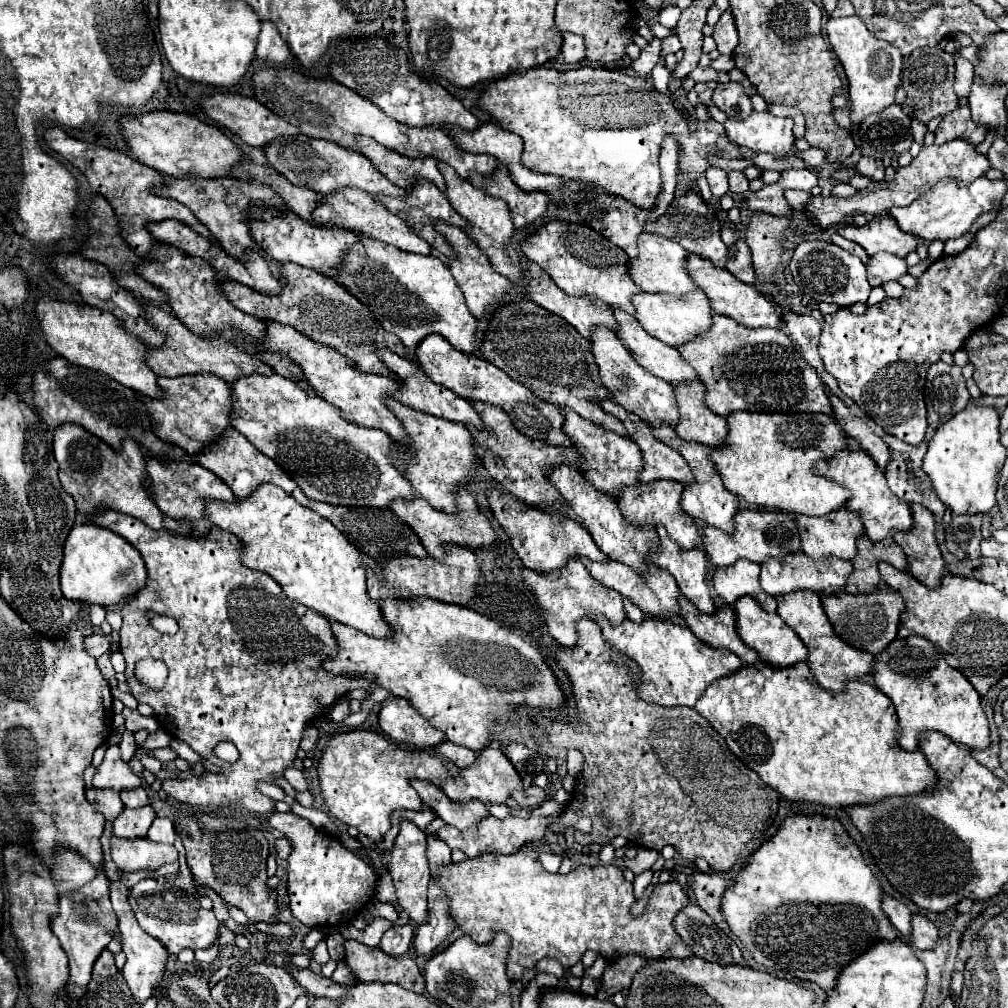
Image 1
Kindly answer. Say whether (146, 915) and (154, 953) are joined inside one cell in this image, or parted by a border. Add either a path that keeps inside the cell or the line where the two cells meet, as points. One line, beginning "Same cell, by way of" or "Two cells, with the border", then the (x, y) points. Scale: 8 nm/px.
Two cells, with the border (130, 889), (129, 904), (135, 913), (139, 926), (149, 936), (152, 936), (166, 947), (171, 957)

